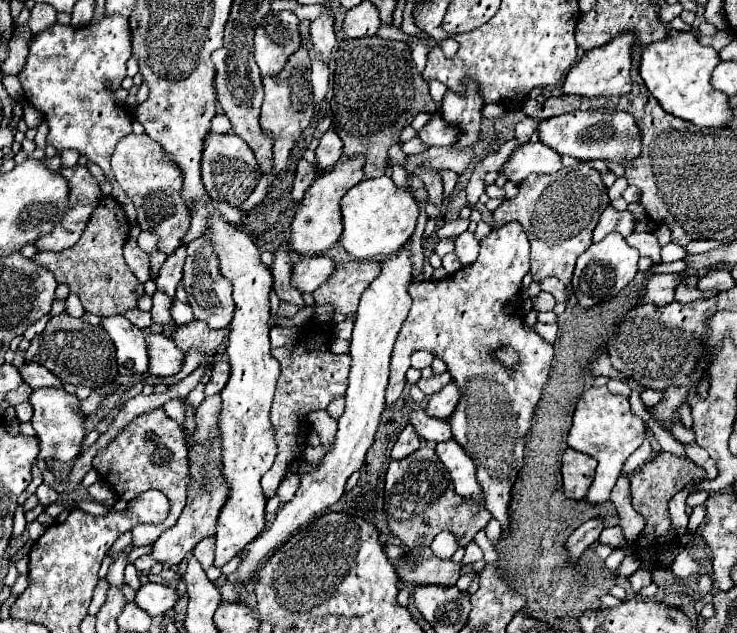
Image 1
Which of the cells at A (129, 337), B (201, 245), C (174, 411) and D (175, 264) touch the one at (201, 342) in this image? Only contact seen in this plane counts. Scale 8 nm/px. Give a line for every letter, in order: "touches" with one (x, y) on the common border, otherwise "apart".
A: apart
B: touches (208, 325)
C: apart
D: apart

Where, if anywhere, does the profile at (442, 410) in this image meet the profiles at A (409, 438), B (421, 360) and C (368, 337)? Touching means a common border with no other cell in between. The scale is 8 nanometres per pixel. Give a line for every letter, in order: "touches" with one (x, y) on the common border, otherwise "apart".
A: apart
B: apart
C: apart

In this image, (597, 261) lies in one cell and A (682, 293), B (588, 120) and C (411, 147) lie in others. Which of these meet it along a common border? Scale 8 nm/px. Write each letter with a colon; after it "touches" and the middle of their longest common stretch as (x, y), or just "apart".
A: apart
B: apart
C: apart

